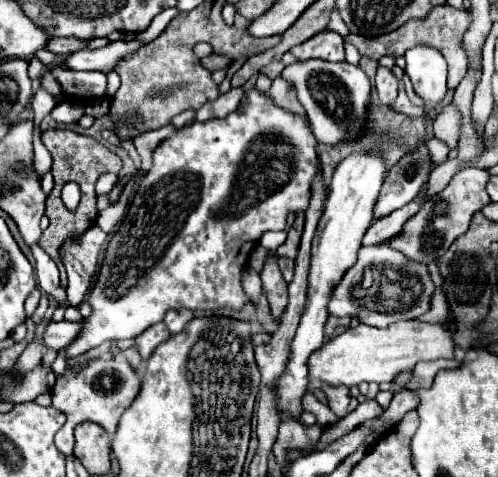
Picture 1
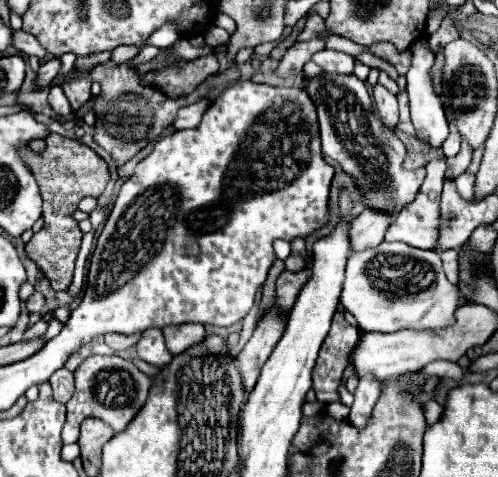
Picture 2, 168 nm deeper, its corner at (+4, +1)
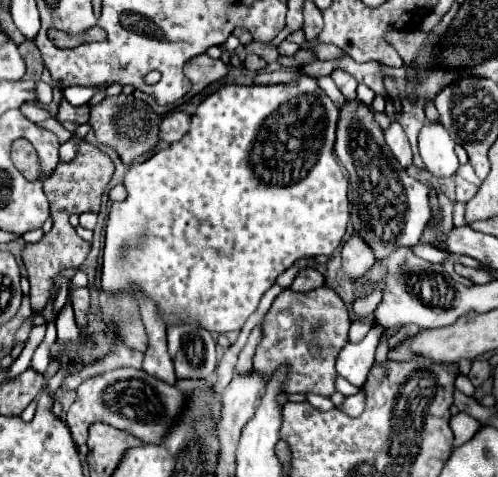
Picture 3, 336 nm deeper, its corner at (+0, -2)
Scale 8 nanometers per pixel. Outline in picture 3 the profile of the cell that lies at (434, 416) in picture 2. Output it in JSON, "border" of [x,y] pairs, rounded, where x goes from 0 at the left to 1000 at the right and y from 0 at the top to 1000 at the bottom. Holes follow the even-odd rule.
{"border":[[[920,866],[904,874],[904,899],[912,904],[912,937],[936,929],[964,895],[968,887],[956,883],[952,874],[944,874],[940,866]]]}

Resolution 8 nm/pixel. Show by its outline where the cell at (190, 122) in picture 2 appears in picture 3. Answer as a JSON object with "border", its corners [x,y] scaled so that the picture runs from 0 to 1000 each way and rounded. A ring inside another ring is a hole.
{"border":[[[349,233],[349,237],[333,241],[321,258],[321,291],[333,300],[361,296],[369,287],[369,279],[378,279],[382,245],[386,241],[378,241],[373,233]]]}

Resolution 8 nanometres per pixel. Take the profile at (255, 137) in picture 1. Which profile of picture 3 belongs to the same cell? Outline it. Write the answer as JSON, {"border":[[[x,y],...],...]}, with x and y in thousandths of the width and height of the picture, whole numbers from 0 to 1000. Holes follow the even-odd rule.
{"border":[[[602,161],[578,178],[454,178],[434,195],[418,199],[386,241],[382,275],[341,308],[317,317],[309,329],[281,346],[261,346],[249,367],[249,392],[257,413],[241,426],[225,426],[221,455],[213,472],[213,514],[209,514],[209,551],[205,551],[205,610],[221,623],[261,618],[273,627],[273,606],[285,610],[293,627],[305,627],[317,644],[317,660],[333,681],[373,677],[410,686],[434,698],[478,694],[494,669],[514,652],[522,623],[550,597],[554,581],[574,568],[594,543],[622,535],[663,535],[687,505],[695,472],[703,459],[703,434],[695,417],[699,371],[691,367],[675,325],[671,325],[671,275],[679,254],[679,229],[635,182],[635,166]]]}

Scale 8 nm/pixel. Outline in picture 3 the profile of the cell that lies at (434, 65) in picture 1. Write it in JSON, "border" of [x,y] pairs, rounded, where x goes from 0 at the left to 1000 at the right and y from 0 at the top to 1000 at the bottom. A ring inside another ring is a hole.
{"border":[[[884,254],[851,258],[839,283],[843,329],[859,358],[884,371],[912,367],[920,354],[920,329],[912,321],[912,296]]]}

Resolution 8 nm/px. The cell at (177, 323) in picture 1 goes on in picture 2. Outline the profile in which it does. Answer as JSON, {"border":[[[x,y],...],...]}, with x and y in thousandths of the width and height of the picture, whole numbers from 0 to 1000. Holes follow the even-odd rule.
{"border":[[[361,679],[361,683],[333,683],[329,709],[333,725],[345,746],[365,742],[369,734],[386,730],[390,721],[402,721],[414,709],[414,692],[406,679]]]}

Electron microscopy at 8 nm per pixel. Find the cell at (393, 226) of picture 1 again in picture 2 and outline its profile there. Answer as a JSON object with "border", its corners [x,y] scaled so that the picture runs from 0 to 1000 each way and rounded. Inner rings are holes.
{"border":[[[876,331],[855,348],[855,373],[851,386],[835,411],[835,419],[827,428],[819,428],[819,436],[811,436],[811,444],[803,444],[803,453],[795,457],[791,470],[783,470],[779,486],[775,486],[775,503],[799,503],[811,507],[819,516],[831,520],[847,520],[847,524],[880,524],[880,486],[884,486],[884,407],[888,407],[888,377],[892,377],[892,361],[896,361],[896,331]]]}

